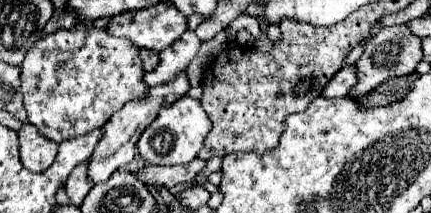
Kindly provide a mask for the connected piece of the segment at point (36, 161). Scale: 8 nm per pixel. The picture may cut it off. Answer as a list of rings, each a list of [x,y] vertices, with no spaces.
[[[24,123],[18,131],[20,141],[20,159],[22,165],[32,173],[46,171],[58,153],[58,143],[44,139],[32,123]]]

